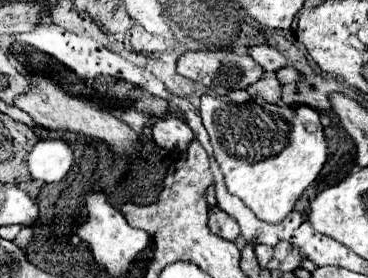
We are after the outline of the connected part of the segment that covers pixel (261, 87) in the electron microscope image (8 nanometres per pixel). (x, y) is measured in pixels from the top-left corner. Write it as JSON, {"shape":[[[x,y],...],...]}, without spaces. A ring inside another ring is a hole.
{"shape":[[[269,74],[269,76],[257,80],[255,84],[251,84],[251,86],[247,88],[247,92],[249,92],[251,96],[261,96],[261,98],[267,100],[267,102],[277,102],[277,100],[281,98],[281,84],[279,84],[279,80],[275,78],[275,74]]]}

